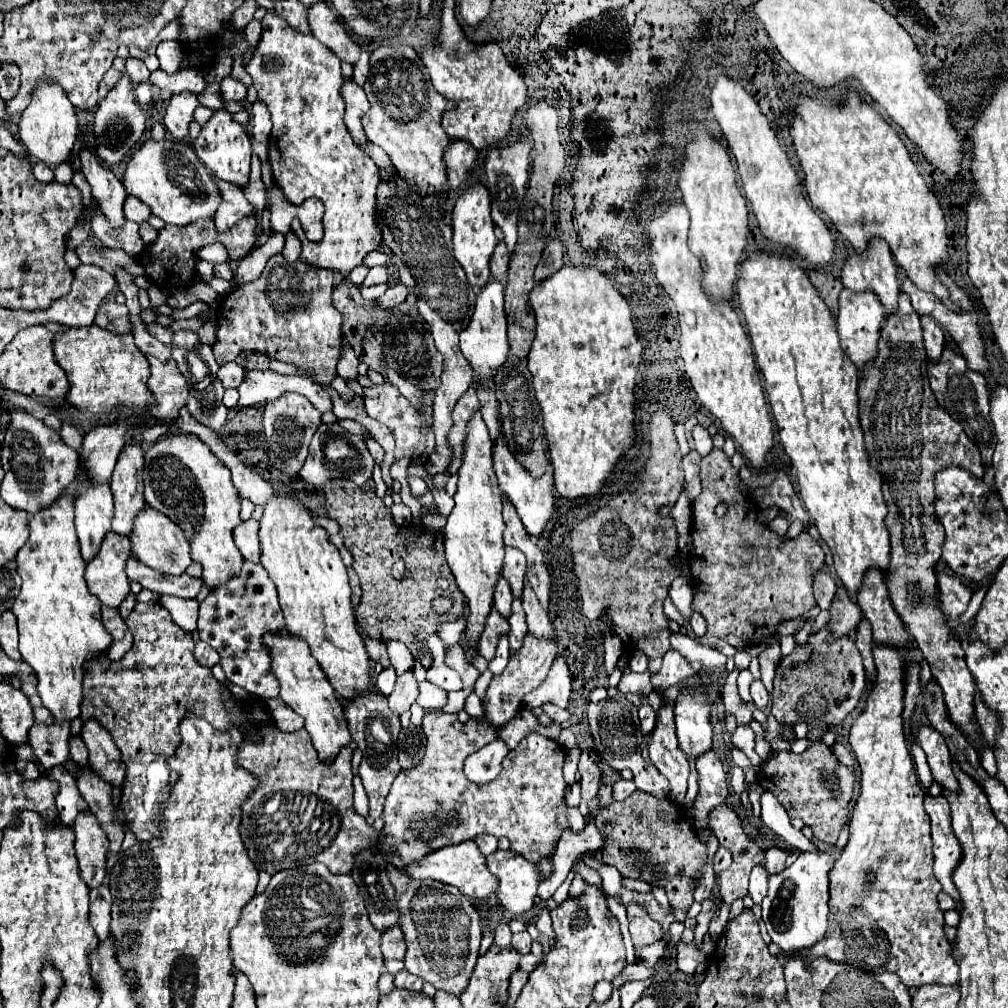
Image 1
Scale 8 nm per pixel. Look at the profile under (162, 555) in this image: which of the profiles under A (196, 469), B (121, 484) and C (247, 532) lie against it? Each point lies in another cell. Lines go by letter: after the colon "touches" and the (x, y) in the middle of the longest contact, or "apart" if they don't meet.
A: touches (174, 524)
B: touches (134, 520)
C: apart

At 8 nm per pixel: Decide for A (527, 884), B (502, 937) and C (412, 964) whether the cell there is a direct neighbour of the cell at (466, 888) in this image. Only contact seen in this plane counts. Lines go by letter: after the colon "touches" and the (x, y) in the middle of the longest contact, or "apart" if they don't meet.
A: touches (492, 874)
B: apart
C: touches (430, 879)

